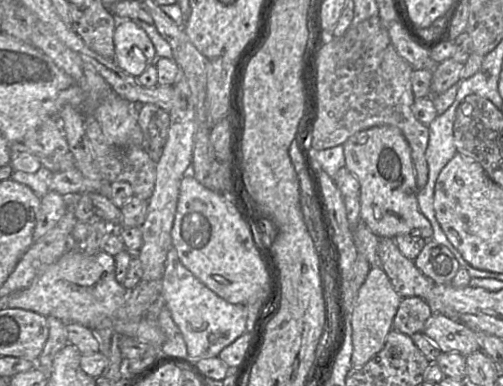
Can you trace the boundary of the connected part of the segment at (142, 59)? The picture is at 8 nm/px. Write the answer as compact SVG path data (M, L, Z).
M119 20L114 31L114 61L125 73L137 77L157 59L155 47L134 20Z

